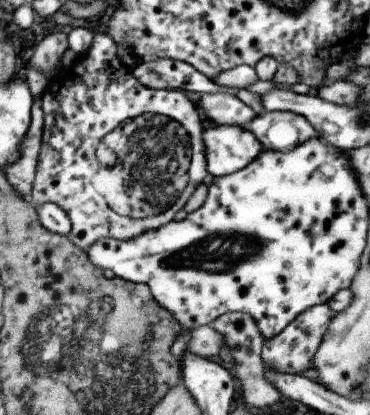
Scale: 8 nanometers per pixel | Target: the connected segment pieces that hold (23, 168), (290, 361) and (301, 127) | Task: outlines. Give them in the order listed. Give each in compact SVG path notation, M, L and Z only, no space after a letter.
M35 98L33 109L32 128L24 142L22 158L6 168L7 177L16 187L20 194L29 199L34 192L38 166L40 166L40 155L43 146L43 132L45 127L46 112L42 104L42 98Z
M327 303L304 310L280 336L267 340L267 345L263 350L267 368L276 368L282 374L304 376L304 372L315 365L315 354L318 352L320 345L323 344L323 337L326 336L334 318L335 312Z
M290 111L265 112L245 128L252 130L265 147L274 151L296 150L296 146L306 140L319 138L306 118Z

